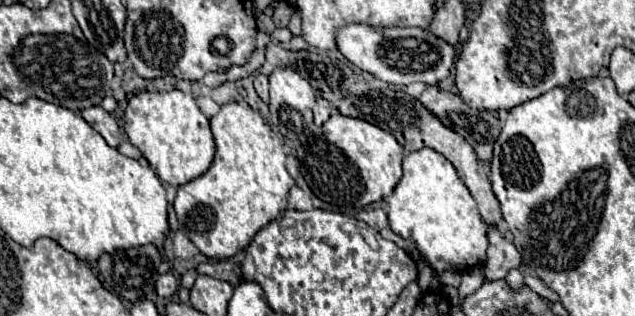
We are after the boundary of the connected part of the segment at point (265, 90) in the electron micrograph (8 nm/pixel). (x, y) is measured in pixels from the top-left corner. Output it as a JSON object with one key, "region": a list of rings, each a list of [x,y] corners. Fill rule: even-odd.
{"region":[[[257,74],[255,76],[255,90],[259,94],[259,98],[269,104],[269,78],[265,74]]]}

